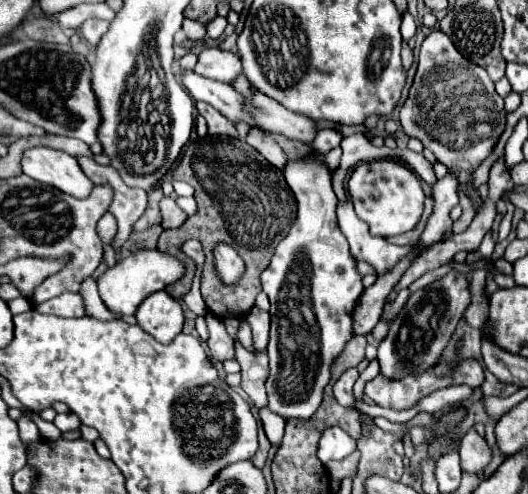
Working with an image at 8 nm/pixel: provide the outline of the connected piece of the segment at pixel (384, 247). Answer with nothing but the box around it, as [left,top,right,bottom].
[337,196,411,274]

